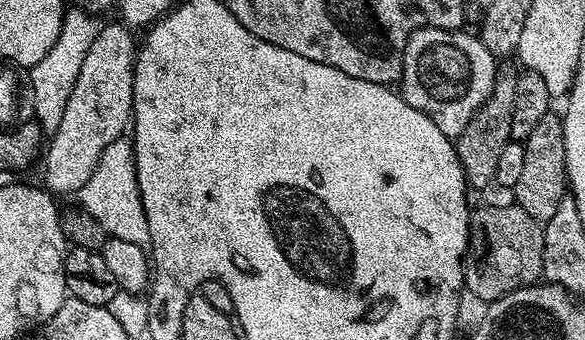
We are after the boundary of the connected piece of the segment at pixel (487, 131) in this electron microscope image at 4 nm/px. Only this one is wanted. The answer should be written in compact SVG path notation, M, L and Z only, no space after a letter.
M503 64L498 67L493 92L489 92L485 104L481 104L481 108L477 108L473 120L469 120L469 124L465 124L465 128L453 142L455 154L463 165L463 174L466 176L468 187L472 191L489 185L491 181L493 183L496 181L501 152L505 152L507 145L513 141L511 137L513 100L517 97L519 74L514 65L512 65L513 67L507 65L511 64Z

